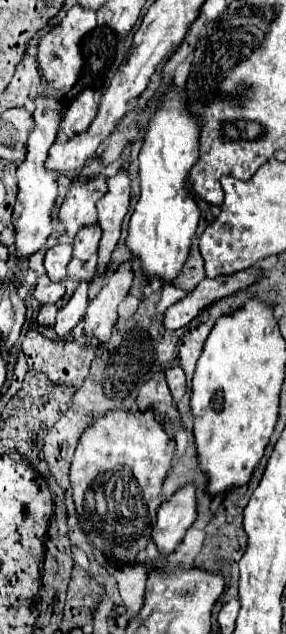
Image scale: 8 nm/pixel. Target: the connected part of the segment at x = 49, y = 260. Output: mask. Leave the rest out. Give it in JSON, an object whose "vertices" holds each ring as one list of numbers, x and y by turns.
{"vertices":[[62,243,62,245,54,245,46,251,44,257,44,267,48,271,50,281,64,281,66,279,66,265,72,259,72,245,70,243]]}

